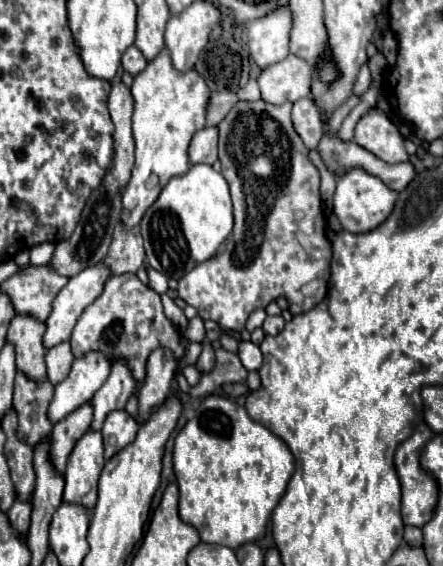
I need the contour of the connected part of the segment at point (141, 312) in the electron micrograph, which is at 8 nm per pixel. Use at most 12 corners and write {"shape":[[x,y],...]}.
{"shape":[[111,277],[71,349],[125,357],[137,381],[157,347],[185,355],[159,293]]}

